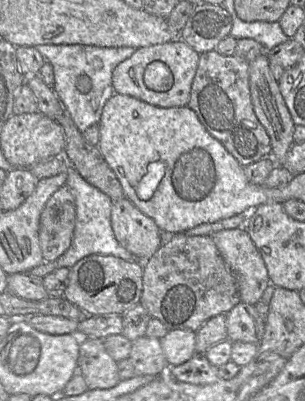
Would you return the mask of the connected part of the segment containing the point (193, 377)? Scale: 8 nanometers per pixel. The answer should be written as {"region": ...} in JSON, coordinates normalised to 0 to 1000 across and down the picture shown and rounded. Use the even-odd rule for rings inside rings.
{"region":[[[646,880],[616,900],[554,913],[551,930],[584,950],[626,958],[695,958],[718,948],[715,915],[692,908],[672,883]]]}

